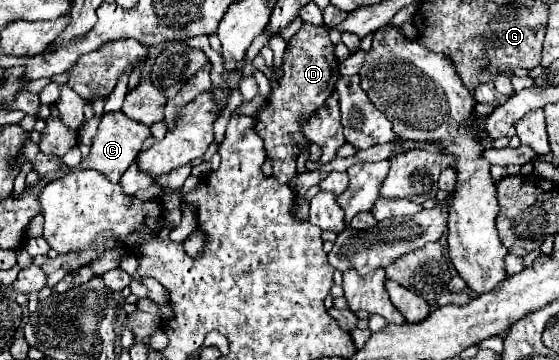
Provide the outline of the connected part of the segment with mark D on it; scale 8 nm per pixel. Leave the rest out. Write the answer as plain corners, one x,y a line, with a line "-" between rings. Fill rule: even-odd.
302,24
298,34
290,40
290,50
284,54
282,76
278,80
280,88
272,90
270,104
256,116
256,134
264,140
266,154
272,158
274,178
278,182
288,184
296,176
296,154
302,154
308,144
304,134
300,134
300,122
324,106
338,78
338,62
328,32
322,26
316,28
312,24

